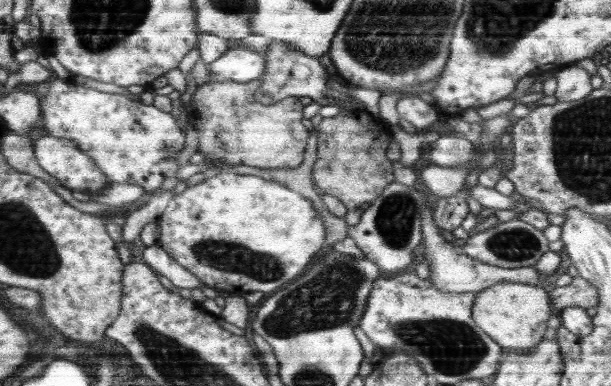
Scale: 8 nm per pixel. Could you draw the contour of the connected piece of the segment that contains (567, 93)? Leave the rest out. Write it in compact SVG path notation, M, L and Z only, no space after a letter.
M570 64L555 73L557 89L553 94L558 101L580 100L593 91L591 74L576 64Z

